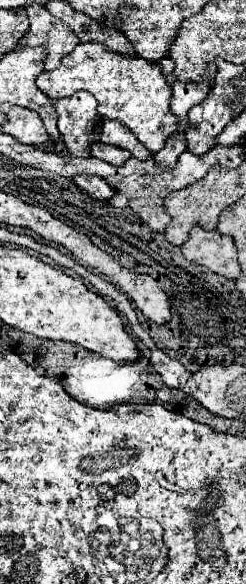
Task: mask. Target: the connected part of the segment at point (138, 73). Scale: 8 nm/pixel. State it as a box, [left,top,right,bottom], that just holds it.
[39,42,177,154]

